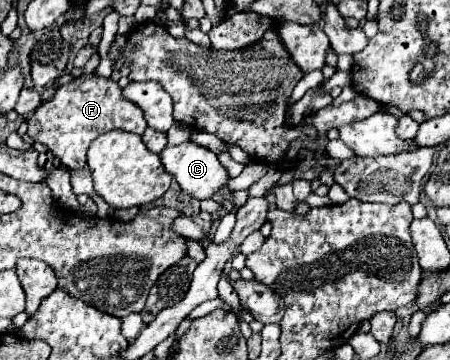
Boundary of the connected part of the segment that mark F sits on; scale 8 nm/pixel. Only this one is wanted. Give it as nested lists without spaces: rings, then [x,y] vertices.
[[[82,73],[68,85],[62,85],[52,101],[36,109],[36,113],[28,121],[28,135],[32,141],[46,145],[52,155],[62,161],[64,167],[82,169],[86,167],[86,151],[98,135],[114,129],[142,135],[146,127],[148,125],[140,107],[122,99],[122,91],[116,81],[112,81],[110,77],[98,77],[96,73]]]

